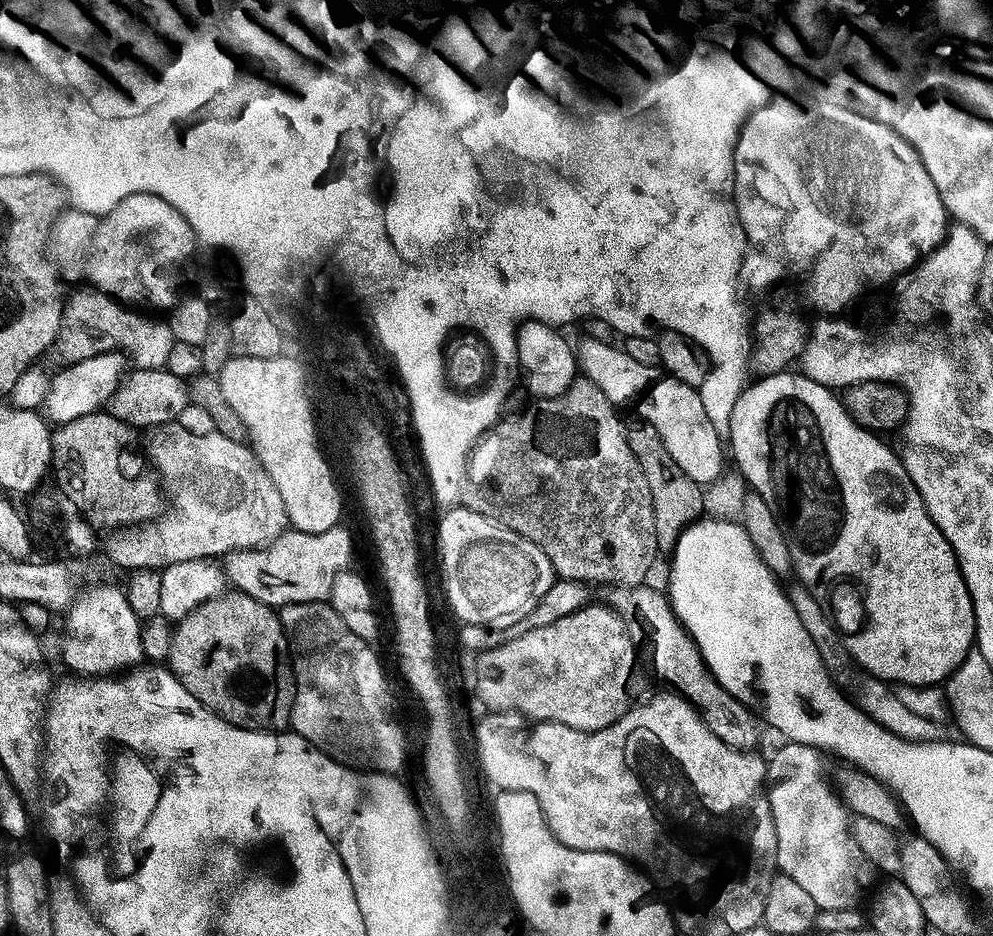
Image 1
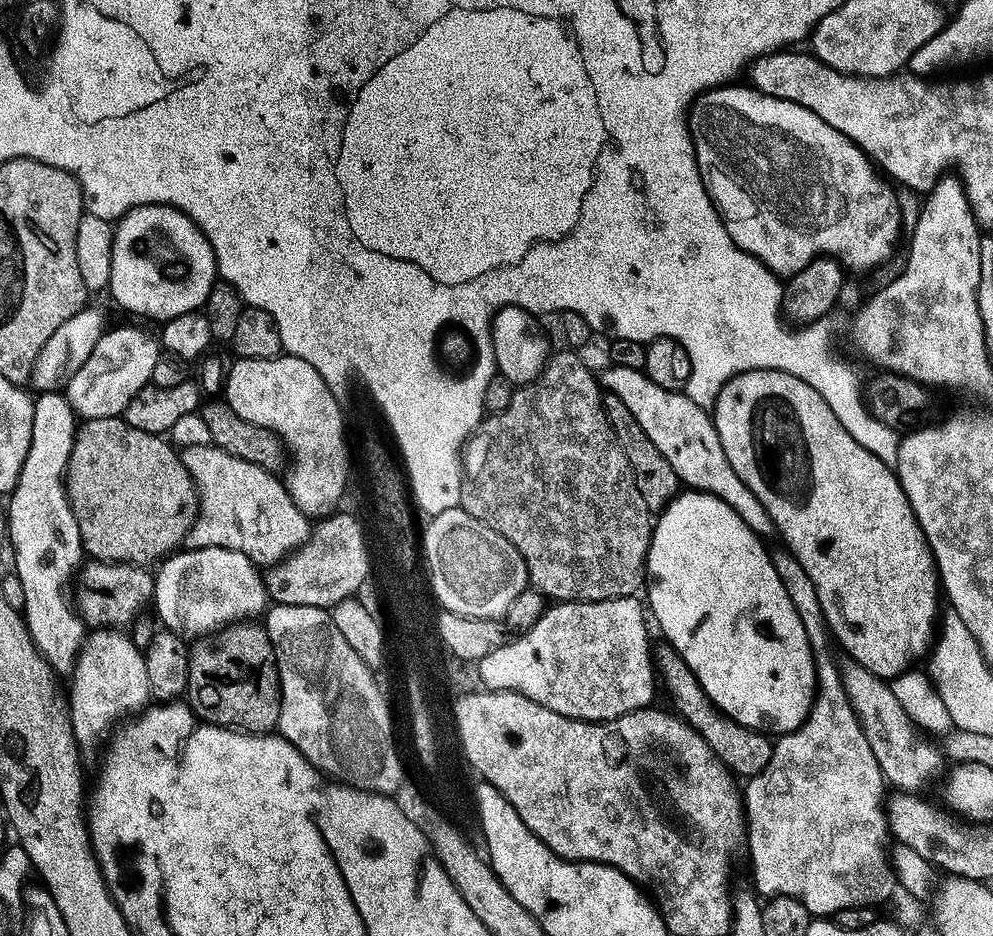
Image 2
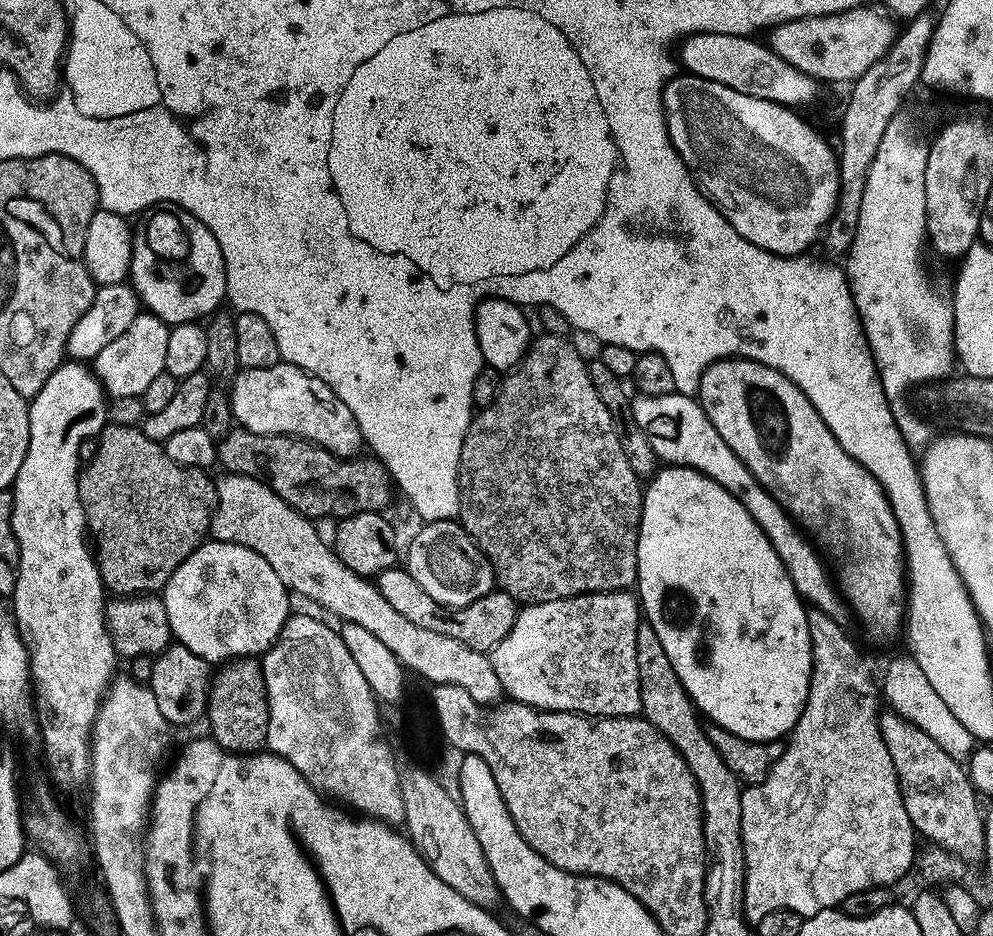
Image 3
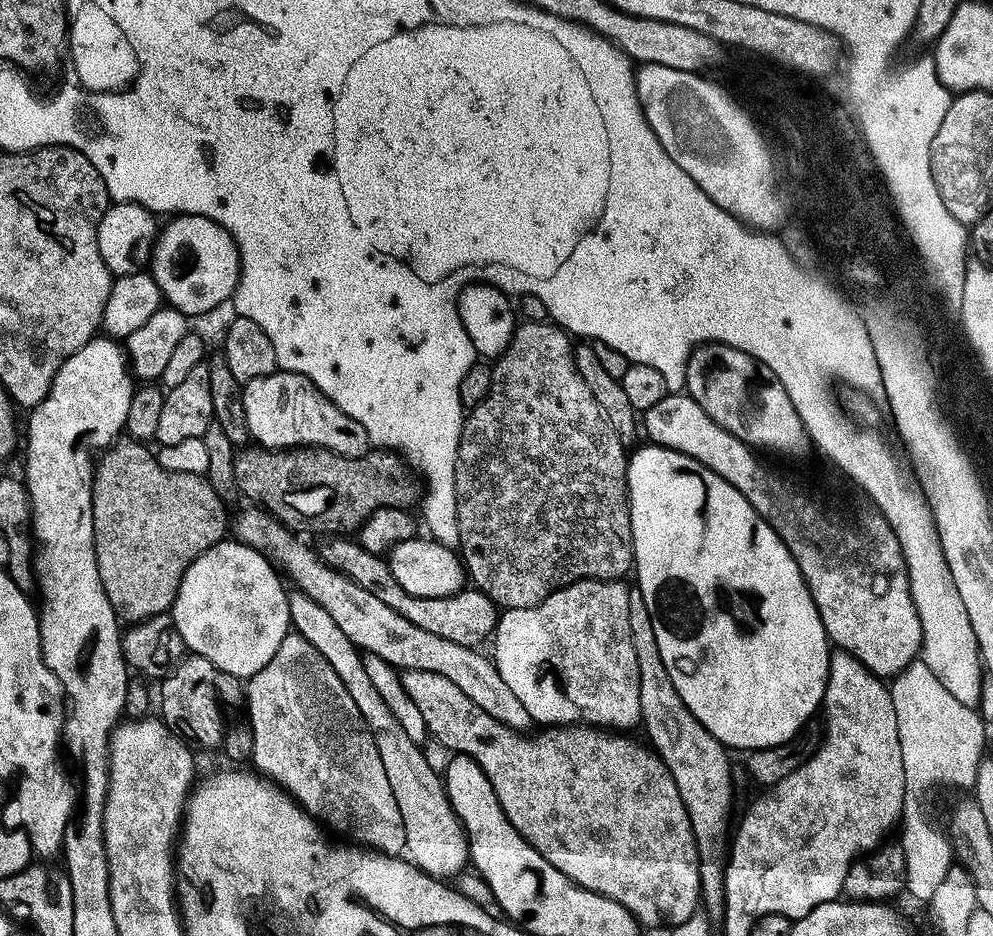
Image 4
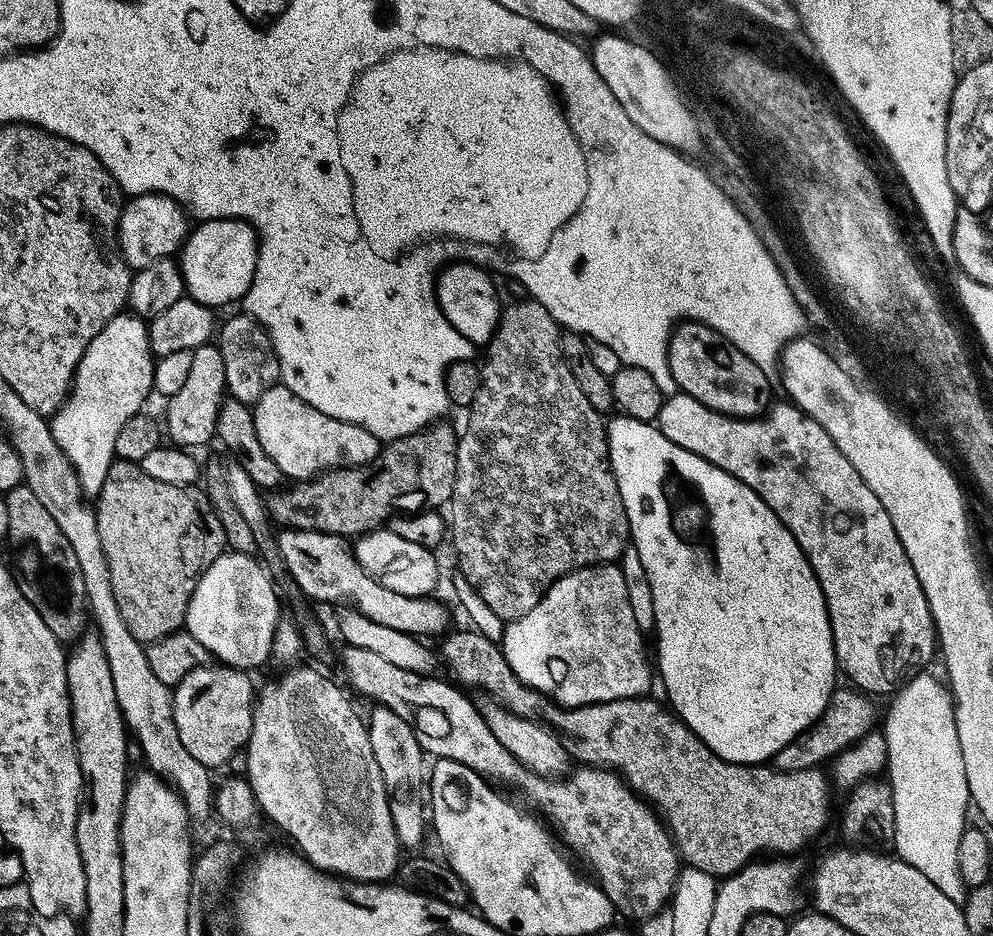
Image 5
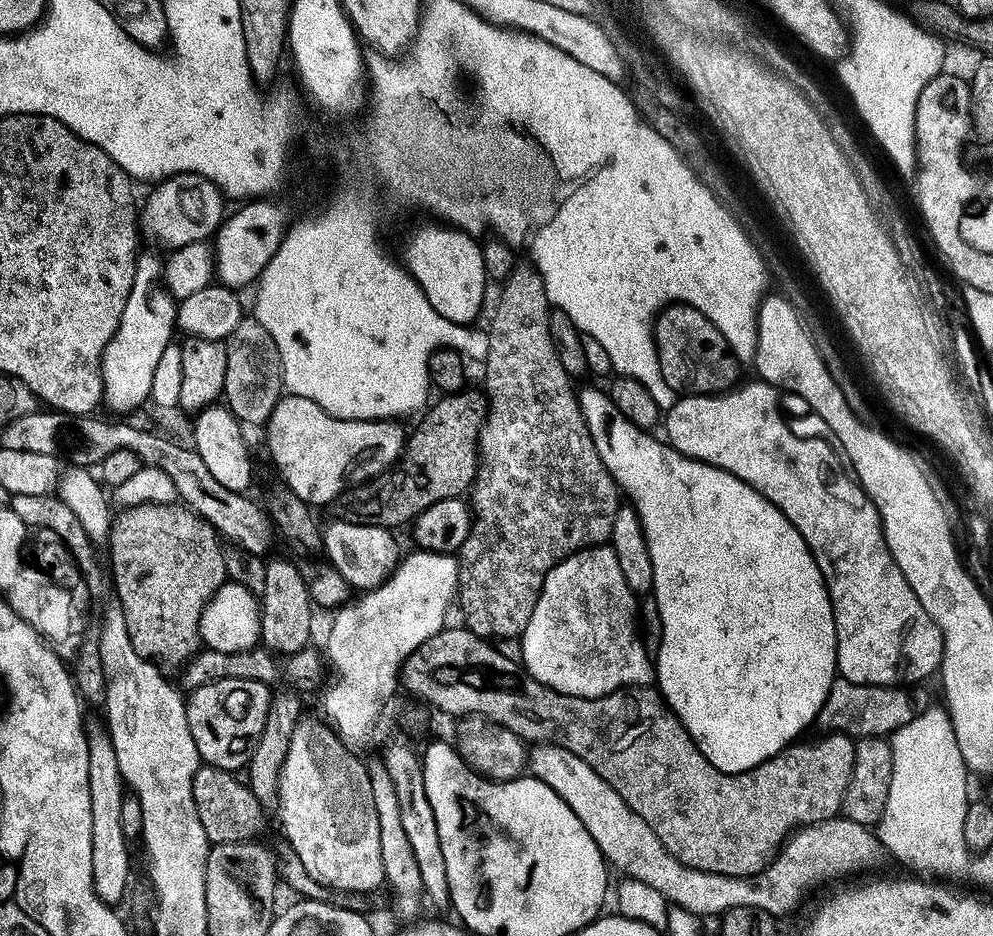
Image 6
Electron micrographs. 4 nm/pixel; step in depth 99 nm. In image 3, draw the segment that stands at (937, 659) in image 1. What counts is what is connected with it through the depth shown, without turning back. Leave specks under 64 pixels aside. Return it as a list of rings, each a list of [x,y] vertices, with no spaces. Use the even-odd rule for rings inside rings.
[[[729,358],[715,360],[705,370],[700,379],[698,399],[706,418],[714,422],[714,430],[722,434],[722,442],[742,458],[750,474],[758,478],[762,487],[788,511],[789,516],[808,519],[803,521],[803,531],[823,549],[831,567],[840,568],[838,587],[847,607],[856,611],[865,630],[880,640],[894,635],[899,628],[901,631],[906,624],[906,561],[898,518],[877,478],[839,445],[810,398],[806,398],[806,394],[802,394],[786,374],[762,362]]]

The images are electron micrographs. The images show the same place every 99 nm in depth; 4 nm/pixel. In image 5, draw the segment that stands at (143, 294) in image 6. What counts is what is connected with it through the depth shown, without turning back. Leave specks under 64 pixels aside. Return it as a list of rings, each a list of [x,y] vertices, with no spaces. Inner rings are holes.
[[[121,314],[115,316],[86,346],[86,354],[82,354],[82,362],[78,362],[76,376],[72,380],[72,391],[64,405],[51,417],[50,427],[54,442],[62,450],[62,454],[72,464],[80,483],[80,491],[85,497],[95,498],[102,490],[102,482],[106,482],[106,474],[114,463],[116,451],[114,441],[118,438],[118,430],[126,426],[131,416],[137,415],[148,395],[153,395],[152,375],[156,365],[152,355],[152,347],[148,341],[148,324],[138,316]]]

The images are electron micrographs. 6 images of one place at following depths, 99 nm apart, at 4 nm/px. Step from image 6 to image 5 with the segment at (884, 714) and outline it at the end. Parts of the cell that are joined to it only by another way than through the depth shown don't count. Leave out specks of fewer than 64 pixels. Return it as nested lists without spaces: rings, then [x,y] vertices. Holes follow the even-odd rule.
[[[847,686],[837,687],[832,693],[832,697],[828,700],[827,706],[822,710],[822,714],[815,720],[807,730],[800,733],[792,739],[786,746],[782,746],[782,750],[778,750],[774,757],[774,767],[780,772],[793,772],[794,770],[810,770],[811,768],[820,768],[836,759],[840,753],[851,744],[856,744],[868,732],[873,731],[878,724],[878,716],[876,720],[876,704],[871,695],[865,694],[855,687]]]

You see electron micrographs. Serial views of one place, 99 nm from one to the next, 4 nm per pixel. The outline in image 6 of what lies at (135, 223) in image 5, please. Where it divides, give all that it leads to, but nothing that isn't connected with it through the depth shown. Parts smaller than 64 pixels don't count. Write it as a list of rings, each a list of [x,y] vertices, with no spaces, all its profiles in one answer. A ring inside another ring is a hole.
[[[179,172],[159,181],[148,197],[143,197],[138,212],[138,228],[152,240],[157,240],[164,250],[190,246],[199,240],[215,237],[226,219],[226,197],[218,185],[193,172]]]

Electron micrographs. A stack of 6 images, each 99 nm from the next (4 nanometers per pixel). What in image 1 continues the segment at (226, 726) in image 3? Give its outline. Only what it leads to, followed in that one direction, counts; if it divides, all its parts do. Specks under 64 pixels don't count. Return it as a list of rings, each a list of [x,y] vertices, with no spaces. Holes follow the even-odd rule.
[[[225,590],[220,595],[194,606],[171,629],[166,667],[186,686],[202,706],[228,724],[248,728],[251,732],[278,732],[287,729],[292,714],[294,677],[288,651],[288,639],[280,624],[277,609],[250,598],[250,594]]]

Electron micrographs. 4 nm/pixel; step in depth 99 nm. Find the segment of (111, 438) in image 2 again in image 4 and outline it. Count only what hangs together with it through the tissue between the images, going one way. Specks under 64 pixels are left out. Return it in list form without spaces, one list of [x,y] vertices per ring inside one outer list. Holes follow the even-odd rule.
[[[120,438],[111,446],[103,449],[99,453],[94,464],[92,473],[92,517],[94,518],[94,554],[96,555],[96,565],[98,566],[98,578],[102,578],[102,590],[106,590],[106,598],[110,598],[110,606],[114,606],[117,617],[124,622],[139,622],[149,620],[155,616],[165,615],[175,602],[178,594],[179,584],[183,580],[183,575],[191,563],[194,562],[204,551],[210,550],[220,541],[225,539],[224,531],[230,528],[230,512],[228,516],[226,504],[220,500],[218,494],[214,492],[213,486],[206,475],[198,473],[179,473],[176,470],[166,470],[166,467],[159,464],[157,453],[143,440],[133,440],[131,438]]]

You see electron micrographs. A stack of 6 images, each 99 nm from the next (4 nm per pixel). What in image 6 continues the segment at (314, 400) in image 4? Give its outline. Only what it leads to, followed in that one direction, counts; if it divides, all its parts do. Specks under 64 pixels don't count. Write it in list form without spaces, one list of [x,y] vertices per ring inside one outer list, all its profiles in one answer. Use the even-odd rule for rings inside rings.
[[[291,394],[281,395],[270,414],[266,431],[268,431],[268,450],[272,460],[280,471],[279,478],[290,490],[306,501],[310,506],[328,504],[349,490],[367,484],[368,481],[387,472],[399,460],[406,443],[406,428],[396,420],[343,420],[332,416],[322,406]]]

